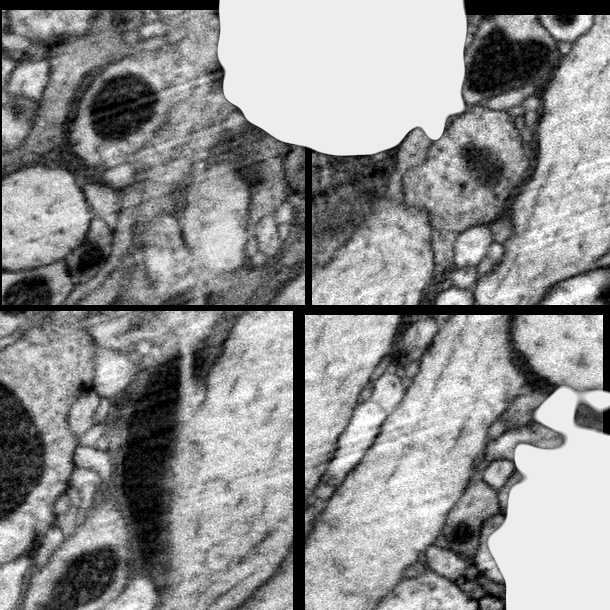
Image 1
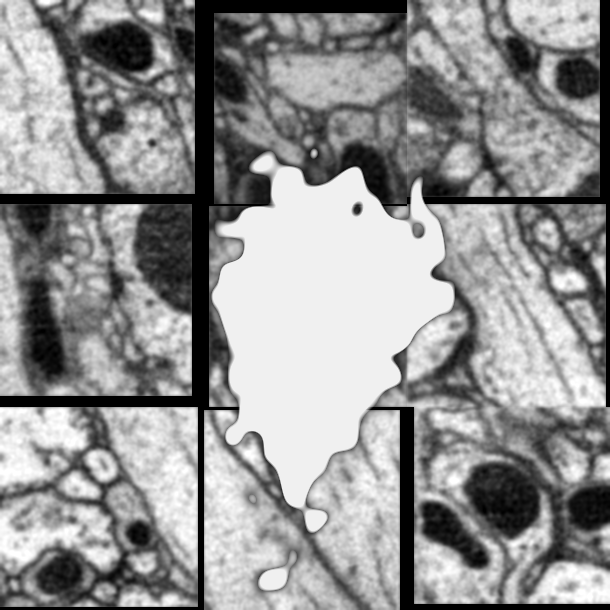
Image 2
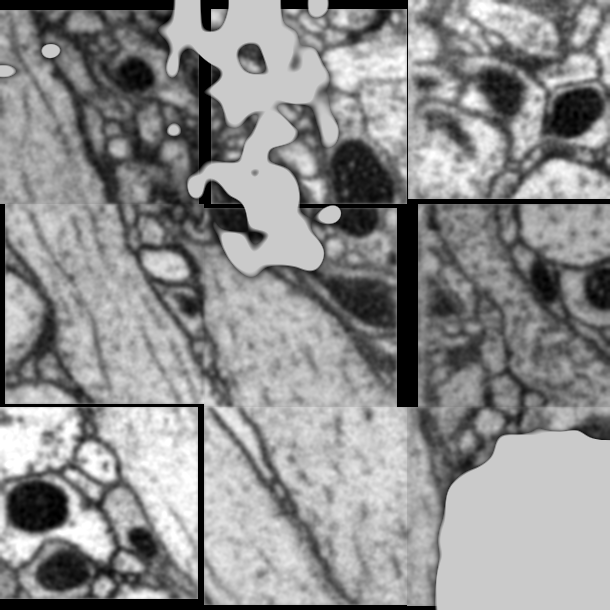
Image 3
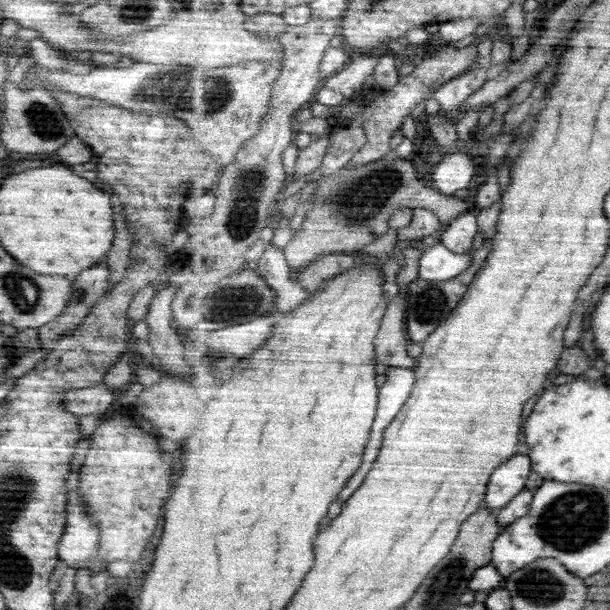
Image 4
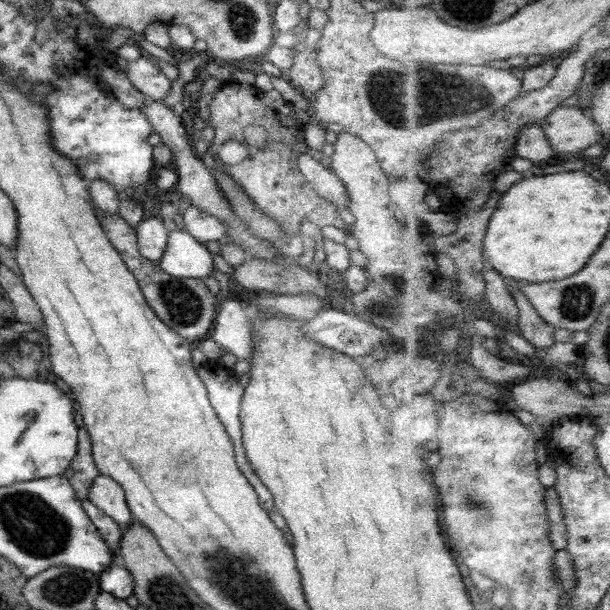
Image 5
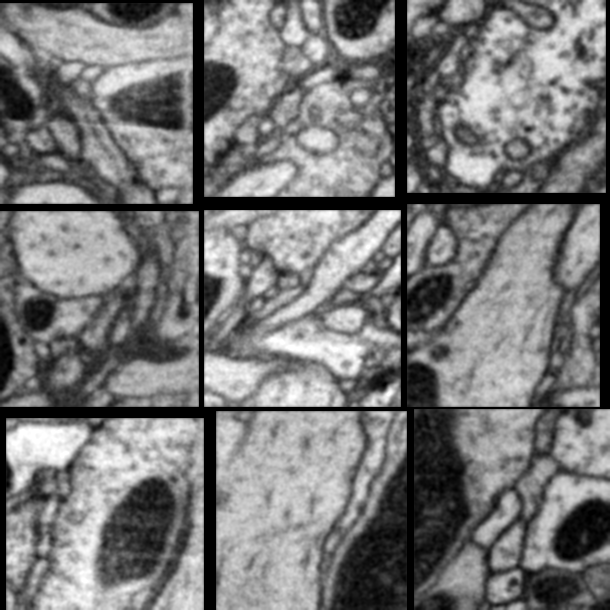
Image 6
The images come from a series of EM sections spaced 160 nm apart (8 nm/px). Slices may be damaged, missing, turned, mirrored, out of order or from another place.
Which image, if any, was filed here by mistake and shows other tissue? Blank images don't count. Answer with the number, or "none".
none

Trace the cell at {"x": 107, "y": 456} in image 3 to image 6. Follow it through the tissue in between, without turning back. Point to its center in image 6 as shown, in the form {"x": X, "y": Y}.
{"x": 509, "y": 508}

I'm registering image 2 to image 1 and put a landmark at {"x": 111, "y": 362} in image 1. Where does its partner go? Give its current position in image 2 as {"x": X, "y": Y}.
{"x": 475, "y": 147}

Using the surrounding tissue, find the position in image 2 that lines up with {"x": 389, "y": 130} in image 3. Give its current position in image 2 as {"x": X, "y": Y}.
{"x": 393, "y": 134}

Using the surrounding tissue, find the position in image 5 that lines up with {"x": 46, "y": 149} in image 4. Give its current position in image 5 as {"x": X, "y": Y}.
{"x": 563, "y": 149}

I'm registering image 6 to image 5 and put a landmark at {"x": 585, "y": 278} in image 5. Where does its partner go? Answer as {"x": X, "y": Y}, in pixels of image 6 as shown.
{"x": 19, "y": 285}

